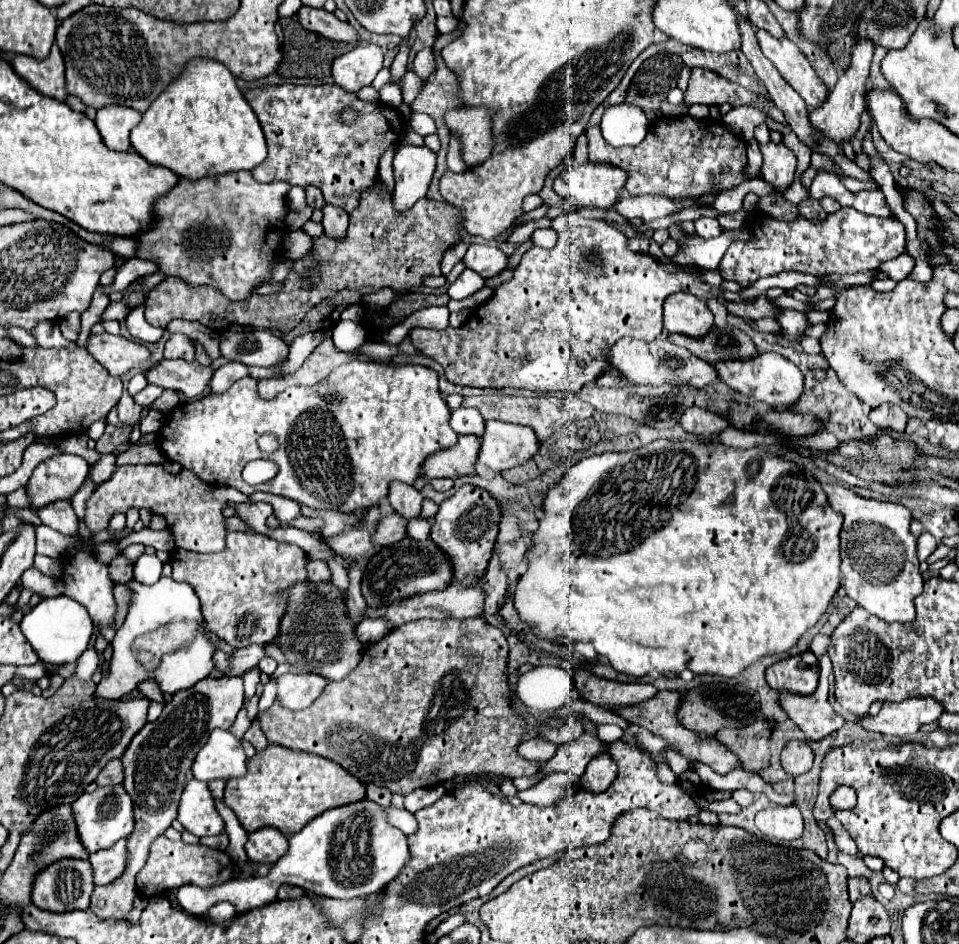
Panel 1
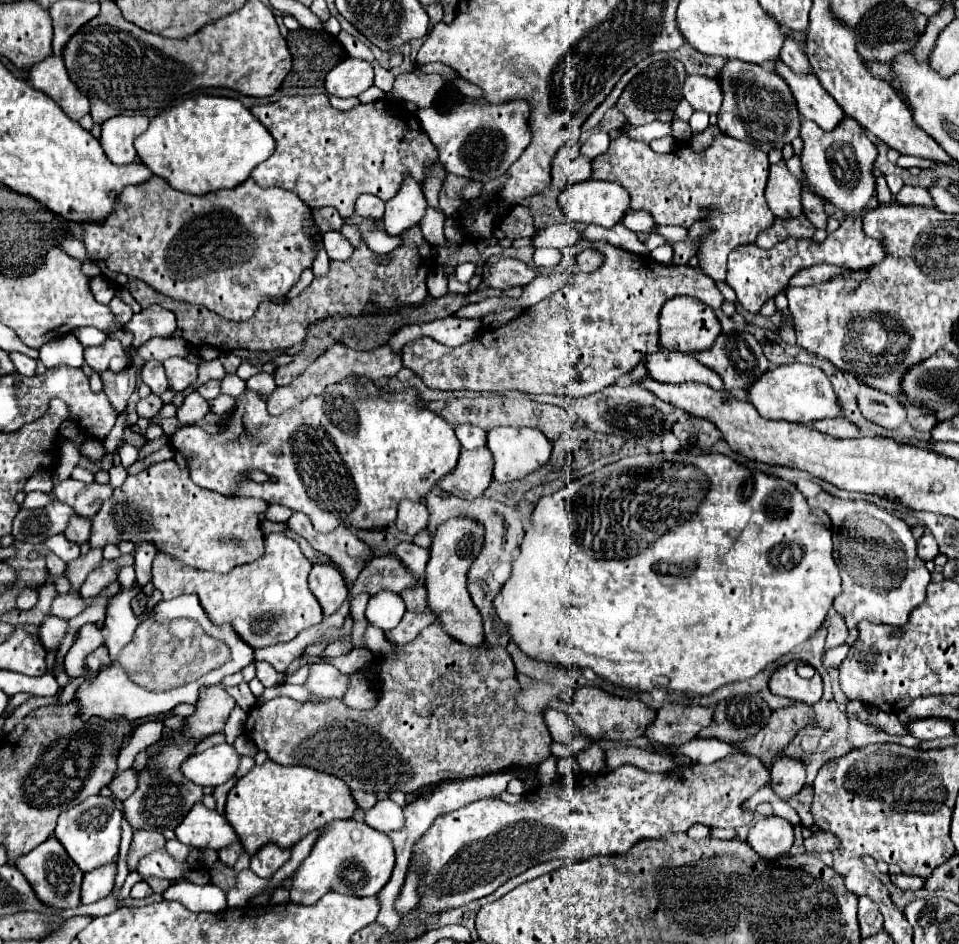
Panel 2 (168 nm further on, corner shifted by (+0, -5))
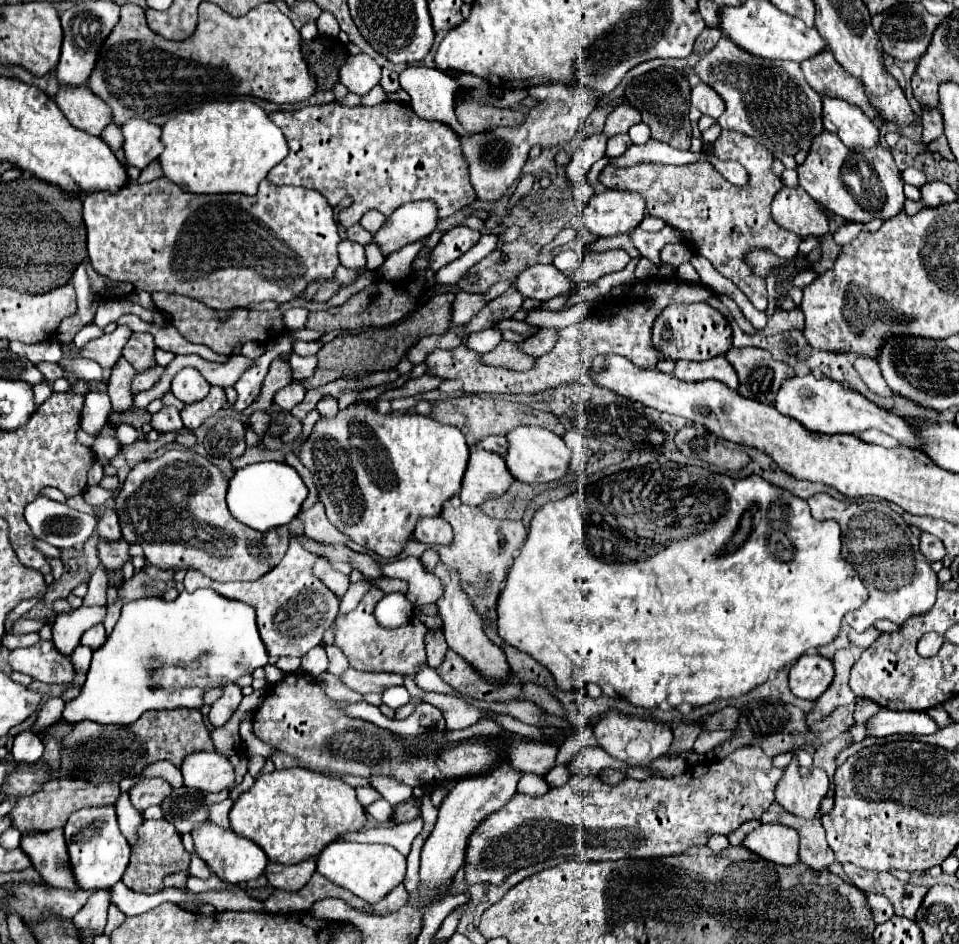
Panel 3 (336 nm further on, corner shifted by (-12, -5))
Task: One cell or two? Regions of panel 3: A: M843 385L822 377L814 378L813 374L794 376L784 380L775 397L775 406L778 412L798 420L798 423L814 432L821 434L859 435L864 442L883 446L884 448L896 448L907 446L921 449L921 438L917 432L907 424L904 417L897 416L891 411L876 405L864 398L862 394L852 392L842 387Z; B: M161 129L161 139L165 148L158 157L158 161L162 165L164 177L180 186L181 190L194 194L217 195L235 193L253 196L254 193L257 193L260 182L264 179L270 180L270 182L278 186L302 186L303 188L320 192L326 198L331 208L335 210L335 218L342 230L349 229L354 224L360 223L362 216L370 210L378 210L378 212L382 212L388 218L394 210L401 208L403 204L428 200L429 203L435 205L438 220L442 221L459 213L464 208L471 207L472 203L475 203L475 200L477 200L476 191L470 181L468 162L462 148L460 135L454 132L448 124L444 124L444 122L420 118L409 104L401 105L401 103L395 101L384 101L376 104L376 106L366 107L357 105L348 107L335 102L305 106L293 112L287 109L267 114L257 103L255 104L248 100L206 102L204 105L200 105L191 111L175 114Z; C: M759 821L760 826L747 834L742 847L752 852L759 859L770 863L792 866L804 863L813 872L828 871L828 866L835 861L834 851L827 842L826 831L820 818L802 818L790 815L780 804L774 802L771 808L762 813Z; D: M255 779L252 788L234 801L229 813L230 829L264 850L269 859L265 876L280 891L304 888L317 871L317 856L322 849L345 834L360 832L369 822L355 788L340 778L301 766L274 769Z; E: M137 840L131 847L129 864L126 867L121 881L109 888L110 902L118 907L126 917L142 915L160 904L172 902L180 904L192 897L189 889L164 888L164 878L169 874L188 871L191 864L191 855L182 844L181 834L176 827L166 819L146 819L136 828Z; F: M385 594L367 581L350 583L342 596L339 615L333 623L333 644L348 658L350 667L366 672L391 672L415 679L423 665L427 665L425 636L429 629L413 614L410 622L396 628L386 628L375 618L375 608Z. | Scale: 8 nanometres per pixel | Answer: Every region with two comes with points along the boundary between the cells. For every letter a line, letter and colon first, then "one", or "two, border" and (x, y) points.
A: two, border (858, 434), (861, 431), (874, 428), (891, 435), (900, 444)
B: two, border (269, 114), (268, 116), (283, 133), (288, 151), (267, 174), (267, 178)
C: two, border (761, 823), (784, 823), (789, 825), (798, 834), (797, 855), (799, 862)
D: two, border (316, 859), (307, 857), (297, 863), (290, 864), (275, 861), (269, 862)
E: two, border (120, 881), (137, 892), (153, 893), (163, 889)
F: two, border (371, 587), (350, 611), (339, 613)

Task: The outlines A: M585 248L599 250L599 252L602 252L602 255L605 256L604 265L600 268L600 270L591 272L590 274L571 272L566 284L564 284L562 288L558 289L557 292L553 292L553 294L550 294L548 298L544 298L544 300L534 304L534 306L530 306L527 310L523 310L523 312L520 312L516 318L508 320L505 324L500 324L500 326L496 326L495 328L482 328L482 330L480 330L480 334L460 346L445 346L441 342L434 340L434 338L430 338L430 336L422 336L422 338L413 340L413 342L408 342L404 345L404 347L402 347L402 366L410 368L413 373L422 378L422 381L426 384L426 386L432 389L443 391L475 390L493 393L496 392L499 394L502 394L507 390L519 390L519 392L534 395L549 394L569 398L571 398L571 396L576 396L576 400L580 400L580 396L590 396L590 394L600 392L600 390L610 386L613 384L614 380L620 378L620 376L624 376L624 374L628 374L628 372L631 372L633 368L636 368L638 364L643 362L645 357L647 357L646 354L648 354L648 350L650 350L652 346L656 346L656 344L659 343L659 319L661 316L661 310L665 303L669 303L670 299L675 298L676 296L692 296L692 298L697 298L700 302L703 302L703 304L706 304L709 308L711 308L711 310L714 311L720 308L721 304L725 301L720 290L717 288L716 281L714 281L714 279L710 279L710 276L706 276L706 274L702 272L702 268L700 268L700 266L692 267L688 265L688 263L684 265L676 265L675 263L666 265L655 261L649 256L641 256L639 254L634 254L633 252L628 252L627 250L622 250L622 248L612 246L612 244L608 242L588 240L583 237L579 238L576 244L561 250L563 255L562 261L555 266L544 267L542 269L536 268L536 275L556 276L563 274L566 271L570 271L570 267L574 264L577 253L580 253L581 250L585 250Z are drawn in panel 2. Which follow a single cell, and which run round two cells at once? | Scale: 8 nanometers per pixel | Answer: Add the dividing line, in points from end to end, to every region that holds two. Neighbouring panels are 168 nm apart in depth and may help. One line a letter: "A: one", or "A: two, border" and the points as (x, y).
A: one

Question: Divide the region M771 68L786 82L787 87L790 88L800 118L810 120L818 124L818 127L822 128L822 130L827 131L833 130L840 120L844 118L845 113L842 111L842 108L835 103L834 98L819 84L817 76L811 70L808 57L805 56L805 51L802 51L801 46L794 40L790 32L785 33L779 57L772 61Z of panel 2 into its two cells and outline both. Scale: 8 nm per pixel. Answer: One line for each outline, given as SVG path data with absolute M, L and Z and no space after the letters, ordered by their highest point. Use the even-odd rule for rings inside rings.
M790 32L785 33L779 58L786 66L792 69L793 72L813 73L808 57L805 56L805 51L802 51L801 46L794 40Z
M779 57L772 61L771 68L790 88L800 118L810 120L827 131L833 130L844 118L842 108L813 73L793 72Z

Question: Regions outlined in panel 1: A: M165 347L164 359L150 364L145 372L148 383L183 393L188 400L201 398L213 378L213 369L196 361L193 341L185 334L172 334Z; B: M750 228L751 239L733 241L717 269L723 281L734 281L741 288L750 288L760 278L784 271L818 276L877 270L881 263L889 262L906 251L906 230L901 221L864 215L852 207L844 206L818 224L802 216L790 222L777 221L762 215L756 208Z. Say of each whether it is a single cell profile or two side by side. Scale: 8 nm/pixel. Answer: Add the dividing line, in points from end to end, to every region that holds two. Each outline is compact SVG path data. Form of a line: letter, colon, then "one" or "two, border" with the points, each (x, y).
A: two, border (164, 358), (181, 358), (188, 362), (195, 360)
B: one

